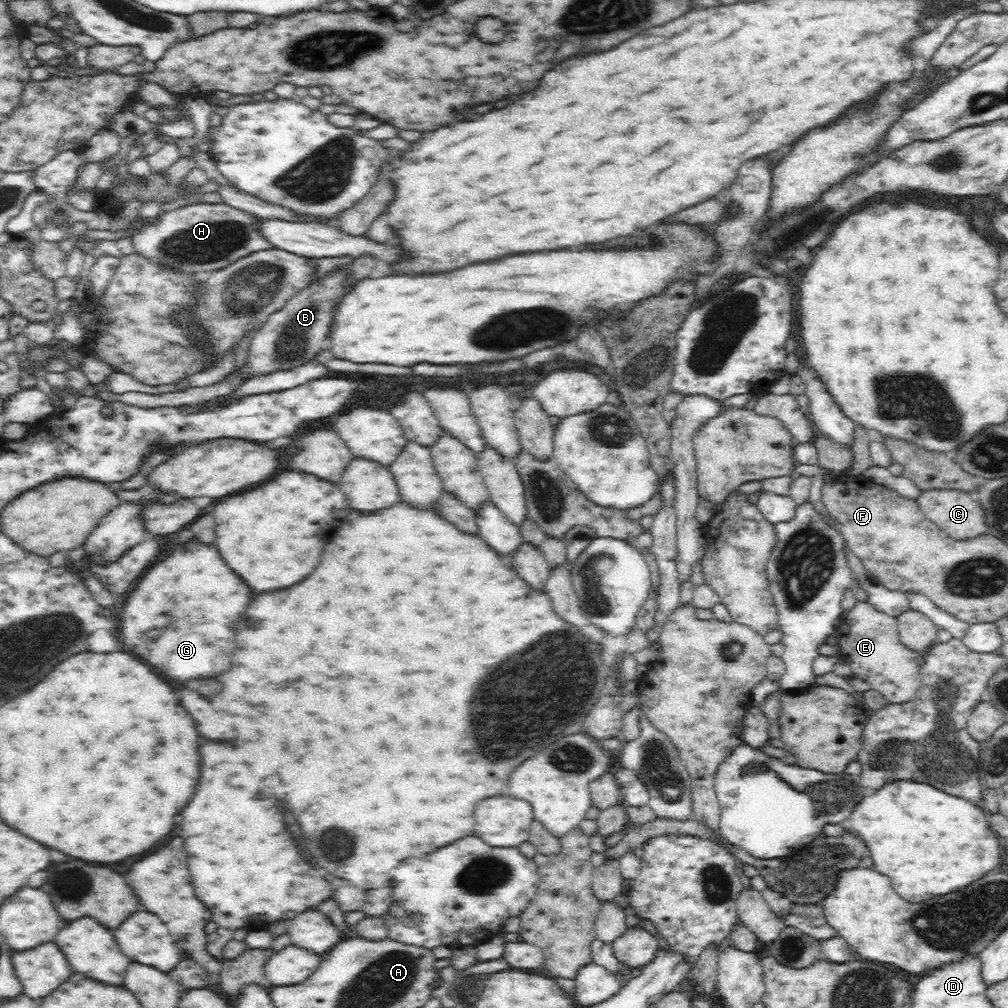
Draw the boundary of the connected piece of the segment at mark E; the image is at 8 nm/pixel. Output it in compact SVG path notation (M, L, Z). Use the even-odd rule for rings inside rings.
M857 601L855 607L845 612L846 619L842 624L842 630L838 634L838 640L844 647L839 648L838 654L841 659L851 666L851 672L858 678L870 685L870 690L879 692L890 704L906 704L914 700L916 692L919 690L921 678L921 666L923 655L906 648L899 639L897 618L888 616L867 601Z

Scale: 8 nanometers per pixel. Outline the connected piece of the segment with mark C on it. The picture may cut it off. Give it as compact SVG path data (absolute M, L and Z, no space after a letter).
M960 490L922 491L915 499L924 516L954 540L989 535L984 509L977 497Z

